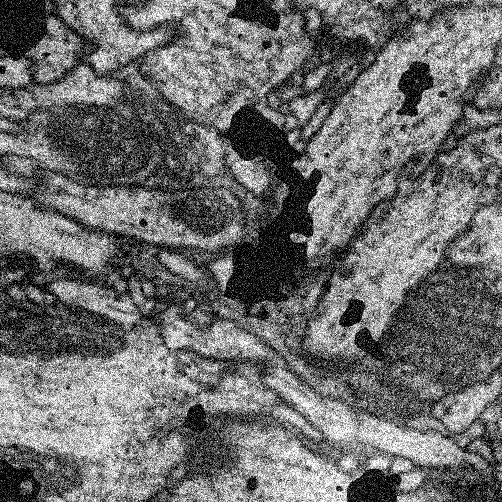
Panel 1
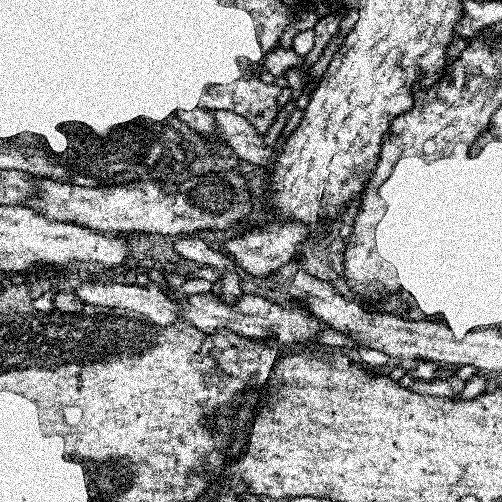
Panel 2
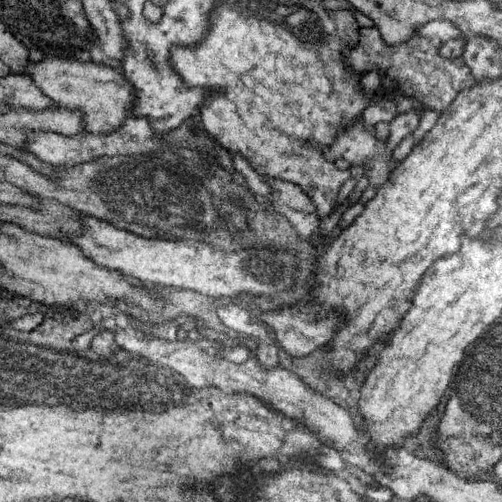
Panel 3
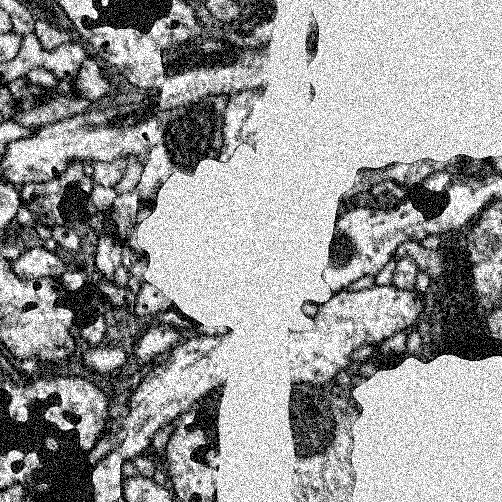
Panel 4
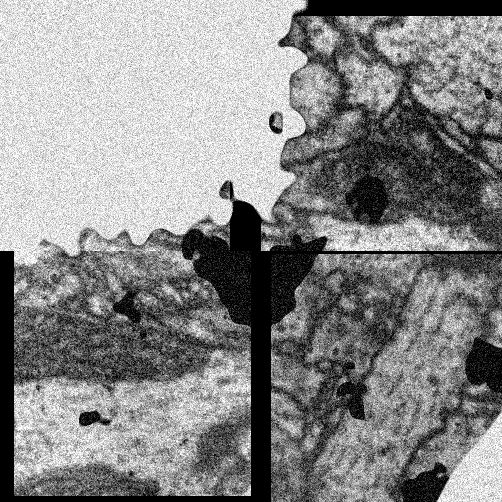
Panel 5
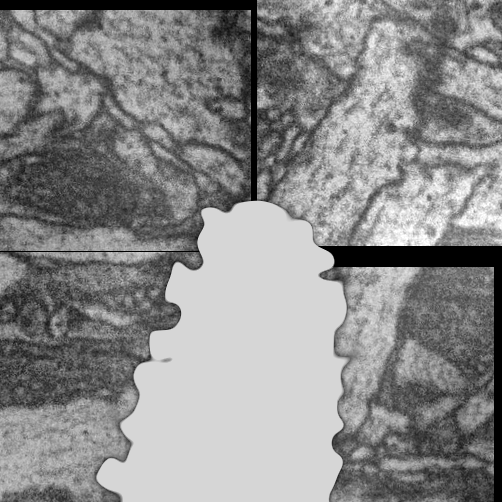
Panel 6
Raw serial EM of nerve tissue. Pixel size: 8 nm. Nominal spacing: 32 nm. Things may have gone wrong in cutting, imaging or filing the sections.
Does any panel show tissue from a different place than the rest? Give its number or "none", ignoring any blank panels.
4

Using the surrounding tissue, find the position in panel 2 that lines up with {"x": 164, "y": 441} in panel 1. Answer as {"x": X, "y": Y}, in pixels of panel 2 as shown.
{"x": 215, "y": 426}

